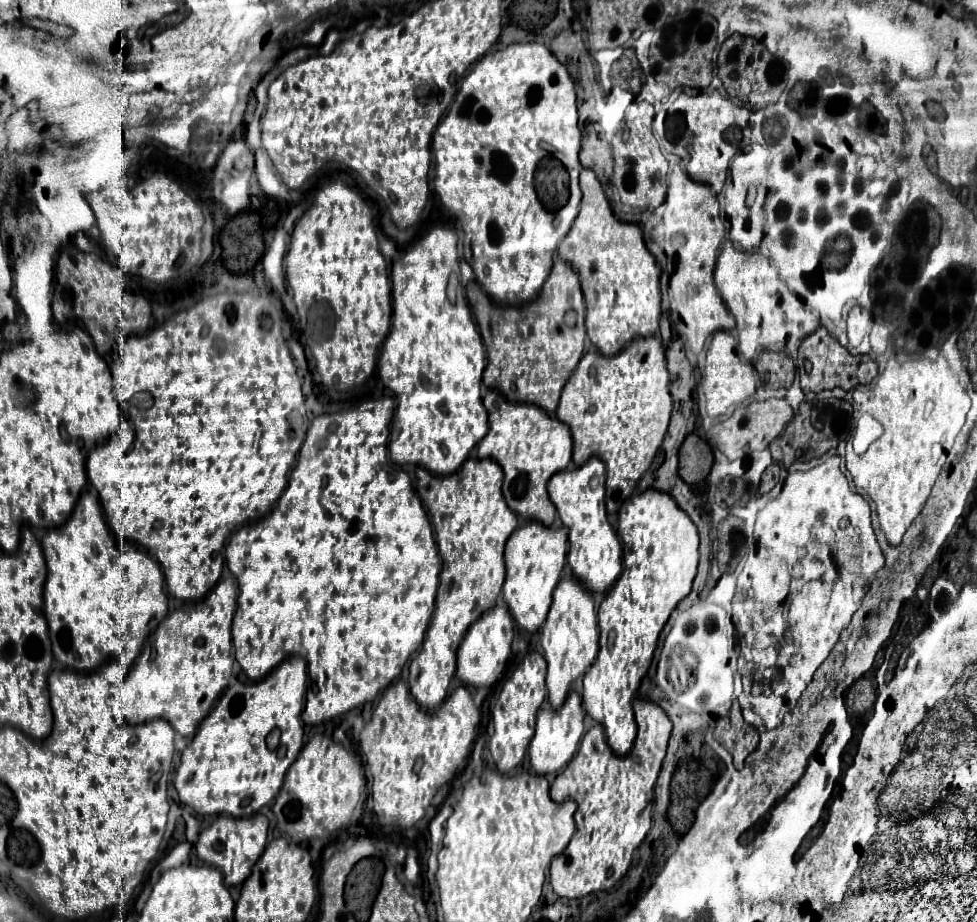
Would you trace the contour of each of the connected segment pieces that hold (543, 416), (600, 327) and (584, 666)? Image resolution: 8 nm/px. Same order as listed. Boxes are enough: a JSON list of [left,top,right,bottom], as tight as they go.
[[477,387,571,527],[559,169,661,357],[541,577,599,709]]

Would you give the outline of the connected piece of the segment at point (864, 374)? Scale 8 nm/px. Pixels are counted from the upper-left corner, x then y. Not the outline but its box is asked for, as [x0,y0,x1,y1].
[797,329,877,393]

